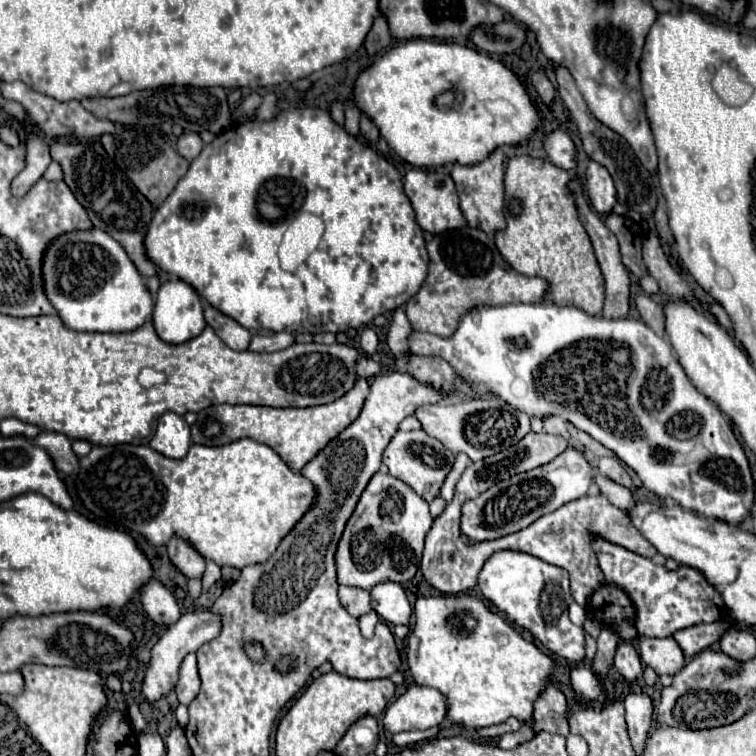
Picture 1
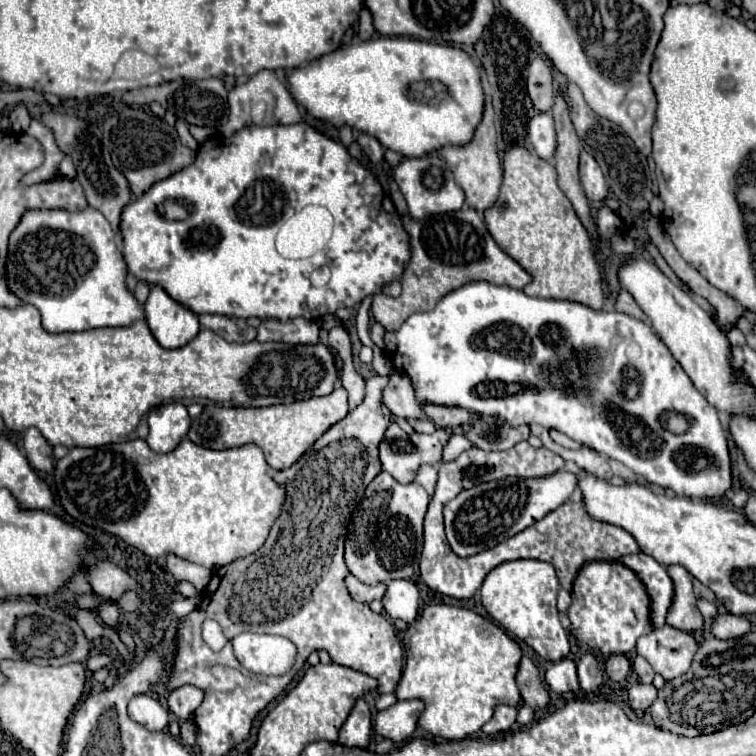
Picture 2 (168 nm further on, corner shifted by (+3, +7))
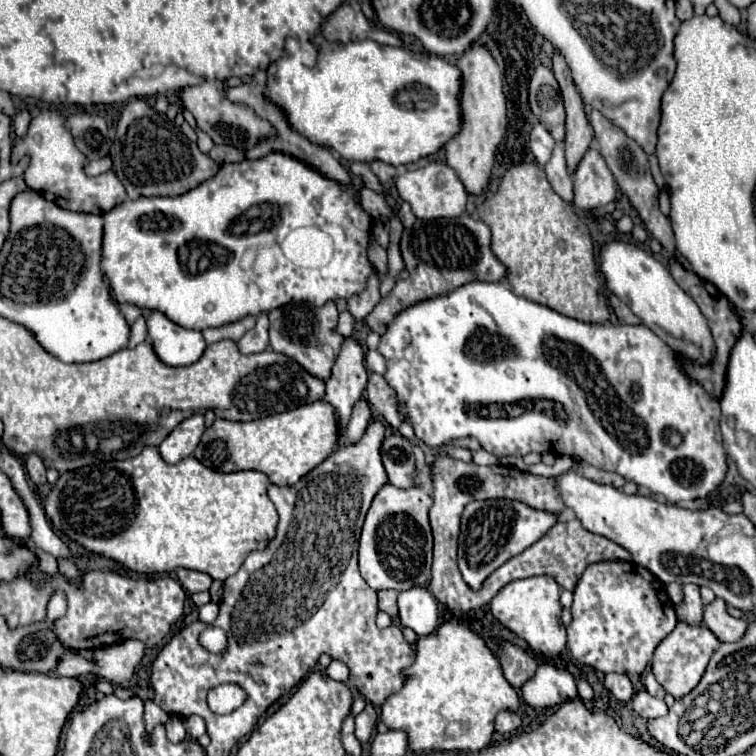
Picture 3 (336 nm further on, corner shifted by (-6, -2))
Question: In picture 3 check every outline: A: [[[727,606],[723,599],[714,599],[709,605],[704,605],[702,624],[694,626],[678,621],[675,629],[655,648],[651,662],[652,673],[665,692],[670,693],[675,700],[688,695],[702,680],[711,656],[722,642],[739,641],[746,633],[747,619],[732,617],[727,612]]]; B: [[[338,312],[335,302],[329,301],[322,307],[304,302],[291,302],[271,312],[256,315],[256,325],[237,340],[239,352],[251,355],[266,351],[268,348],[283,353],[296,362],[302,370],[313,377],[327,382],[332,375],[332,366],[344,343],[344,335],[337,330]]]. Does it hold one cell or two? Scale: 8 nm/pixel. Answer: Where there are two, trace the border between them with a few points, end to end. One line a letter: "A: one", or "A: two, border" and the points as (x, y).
A: two, border (702, 624), (712, 632), (721, 642)
B: two, border (268, 312), (269, 326), (267, 333), (270, 347)

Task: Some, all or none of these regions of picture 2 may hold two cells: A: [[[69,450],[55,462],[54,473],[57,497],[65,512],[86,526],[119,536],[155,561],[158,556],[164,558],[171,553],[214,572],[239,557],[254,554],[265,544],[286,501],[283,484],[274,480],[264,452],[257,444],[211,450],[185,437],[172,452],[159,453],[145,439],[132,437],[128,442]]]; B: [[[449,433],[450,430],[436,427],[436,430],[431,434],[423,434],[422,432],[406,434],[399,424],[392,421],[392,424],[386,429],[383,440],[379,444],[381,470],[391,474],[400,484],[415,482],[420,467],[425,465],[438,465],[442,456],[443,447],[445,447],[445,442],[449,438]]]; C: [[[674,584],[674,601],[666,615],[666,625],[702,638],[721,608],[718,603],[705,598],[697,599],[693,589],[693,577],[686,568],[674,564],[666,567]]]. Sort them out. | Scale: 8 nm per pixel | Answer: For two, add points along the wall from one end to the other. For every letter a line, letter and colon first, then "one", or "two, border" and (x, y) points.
A: one
B: one
C: two, border (697, 599), (697, 610), (701, 614), (706, 627)

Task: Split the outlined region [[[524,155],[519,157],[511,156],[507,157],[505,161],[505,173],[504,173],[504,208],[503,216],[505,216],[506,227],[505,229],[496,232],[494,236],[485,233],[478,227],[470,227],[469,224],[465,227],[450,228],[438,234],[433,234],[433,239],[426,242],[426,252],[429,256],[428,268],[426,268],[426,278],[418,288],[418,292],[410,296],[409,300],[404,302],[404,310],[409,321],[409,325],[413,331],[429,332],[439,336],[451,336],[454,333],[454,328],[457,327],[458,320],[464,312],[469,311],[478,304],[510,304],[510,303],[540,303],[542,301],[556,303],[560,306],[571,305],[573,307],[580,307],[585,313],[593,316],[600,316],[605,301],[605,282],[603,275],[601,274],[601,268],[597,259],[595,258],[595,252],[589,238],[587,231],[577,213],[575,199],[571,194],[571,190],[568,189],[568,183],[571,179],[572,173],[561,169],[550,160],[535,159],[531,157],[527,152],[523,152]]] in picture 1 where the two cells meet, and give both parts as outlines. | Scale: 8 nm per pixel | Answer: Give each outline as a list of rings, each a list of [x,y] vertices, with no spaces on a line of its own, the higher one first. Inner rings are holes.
[[[527,152],[523,154],[513,159],[509,156],[505,161],[503,216],[506,227],[494,234],[495,246],[516,273],[546,279],[549,289],[544,294],[544,301],[580,307],[588,315],[600,316],[605,301],[605,282],[589,235],[579,221],[575,199],[568,189],[572,173],[553,165],[548,159],[535,159]]]
[[[478,227],[450,228],[426,242],[429,256],[426,278],[418,292],[404,302],[404,310],[413,331],[451,336],[464,312],[478,304],[540,303],[549,289],[541,277],[516,273],[495,246],[494,236]]]

